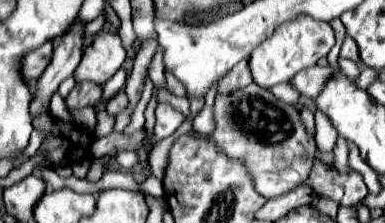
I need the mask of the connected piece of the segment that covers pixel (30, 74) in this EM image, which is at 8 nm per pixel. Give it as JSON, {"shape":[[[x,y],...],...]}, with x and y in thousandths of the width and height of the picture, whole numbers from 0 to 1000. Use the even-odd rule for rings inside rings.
{"shape":[[[135,188],[109,197],[88,233],[73,233],[73,251],[62,251],[62,269],[57,269],[62,350],[78,368],[94,368],[109,341],[109,323],[119,314],[119,296],[135,278],[135,233],[140,233]]]}

